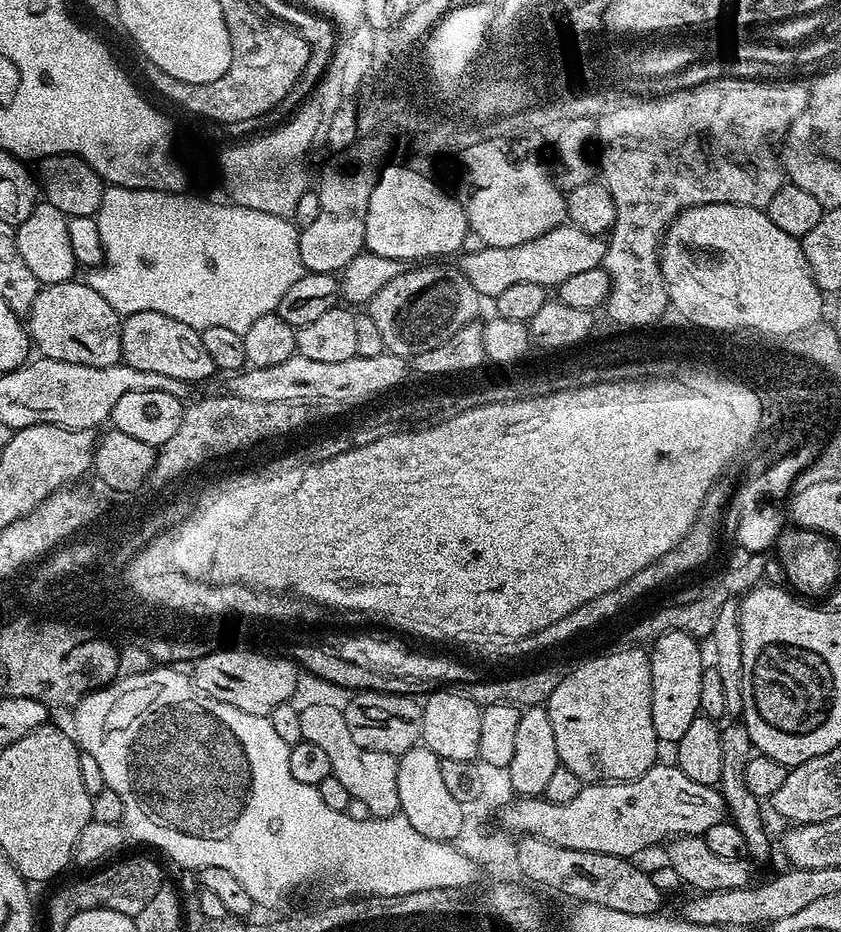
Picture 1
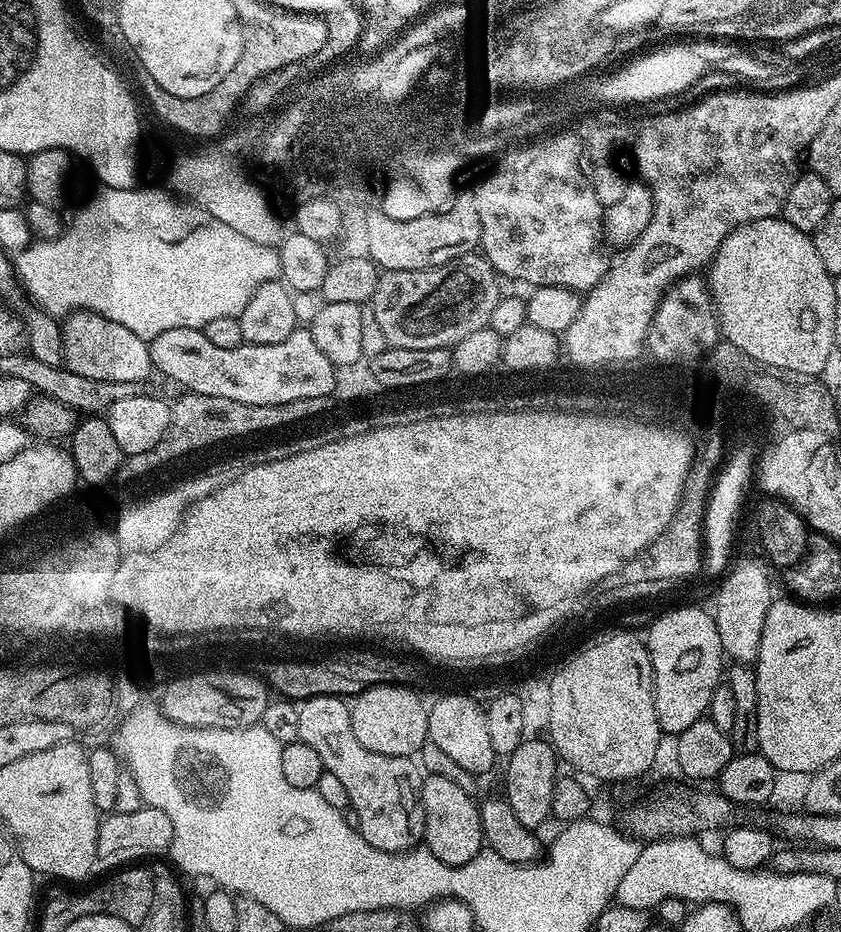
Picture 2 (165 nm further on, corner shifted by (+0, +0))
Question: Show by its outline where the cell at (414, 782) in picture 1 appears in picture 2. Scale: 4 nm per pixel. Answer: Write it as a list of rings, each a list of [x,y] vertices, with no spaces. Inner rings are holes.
[[[425,775],[420,786],[420,801],[424,807],[424,839],[429,852],[446,866],[462,866],[470,862],[485,847],[480,809],[473,793],[462,790],[450,778]]]

